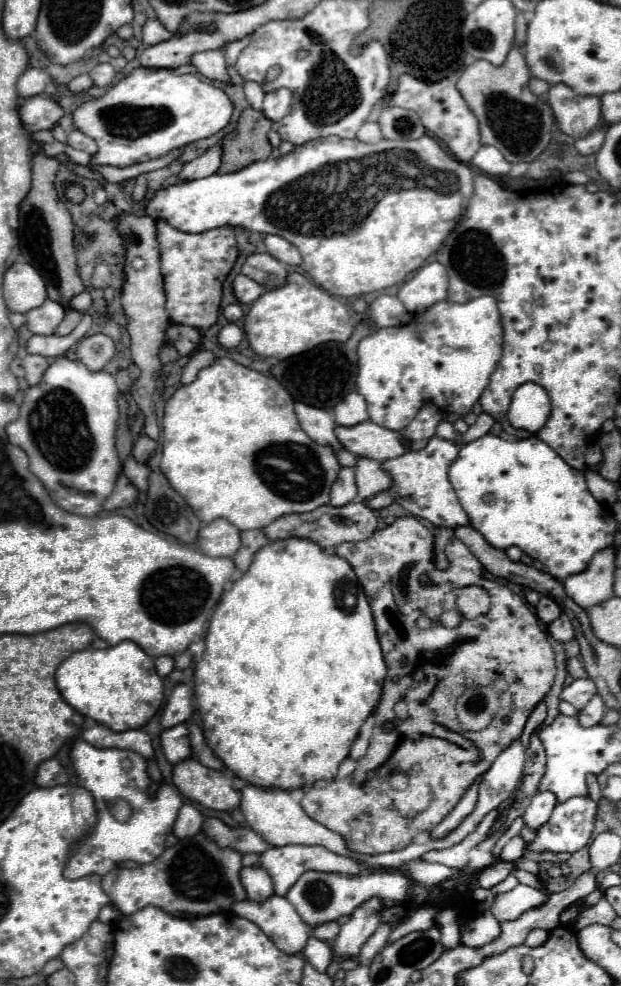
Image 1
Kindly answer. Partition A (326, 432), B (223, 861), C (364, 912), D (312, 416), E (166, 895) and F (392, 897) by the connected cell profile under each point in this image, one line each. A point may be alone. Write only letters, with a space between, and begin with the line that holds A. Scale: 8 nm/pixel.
A D
B E
C
F

